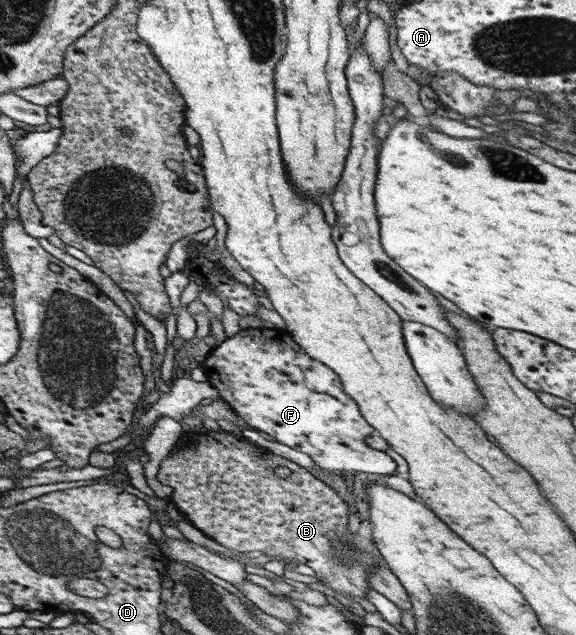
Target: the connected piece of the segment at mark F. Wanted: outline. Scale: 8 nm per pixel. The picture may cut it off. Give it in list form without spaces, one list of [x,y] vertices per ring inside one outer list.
[[[239,329],[235,336],[221,341],[206,355],[201,368],[205,380],[247,425],[307,454],[319,468],[386,476],[396,470],[395,462],[385,451],[373,449],[365,443],[365,438],[372,435],[373,427],[363,419],[357,403],[343,392],[339,377],[324,364],[307,356],[285,329]]]

